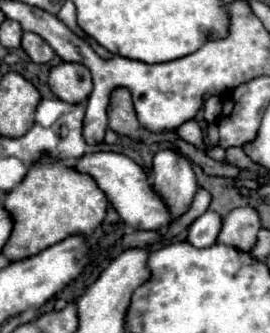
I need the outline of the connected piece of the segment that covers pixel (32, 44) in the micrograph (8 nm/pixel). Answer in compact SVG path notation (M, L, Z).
M23 33L21 47L27 51L27 55L35 63L49 63L55 55L55 51L49 47L49 43L45 39L41 39L37 33Z

